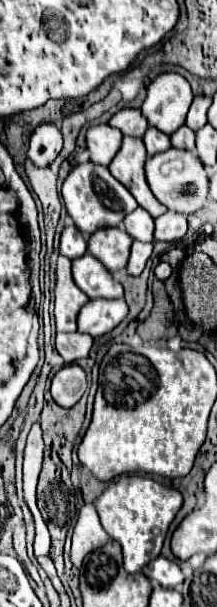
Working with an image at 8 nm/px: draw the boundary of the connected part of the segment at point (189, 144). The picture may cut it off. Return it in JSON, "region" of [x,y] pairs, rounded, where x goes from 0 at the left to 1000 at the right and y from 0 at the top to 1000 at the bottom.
{"region":[[[853,206],[816,213],[806,222],[788,222],[788,242],[806,245],[862,245],[862,249],[899,249],[899,219],[880,213],[862,213]]]}

